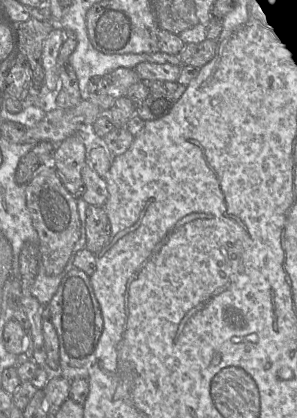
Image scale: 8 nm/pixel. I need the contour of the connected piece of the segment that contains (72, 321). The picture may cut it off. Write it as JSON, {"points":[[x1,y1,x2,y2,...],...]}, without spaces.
{"points":[[74,268,62,279,48,304,51,320,59,340,59,374,71,381,87,378,94,362,94,351,103,331,103,317,90,277]]}

